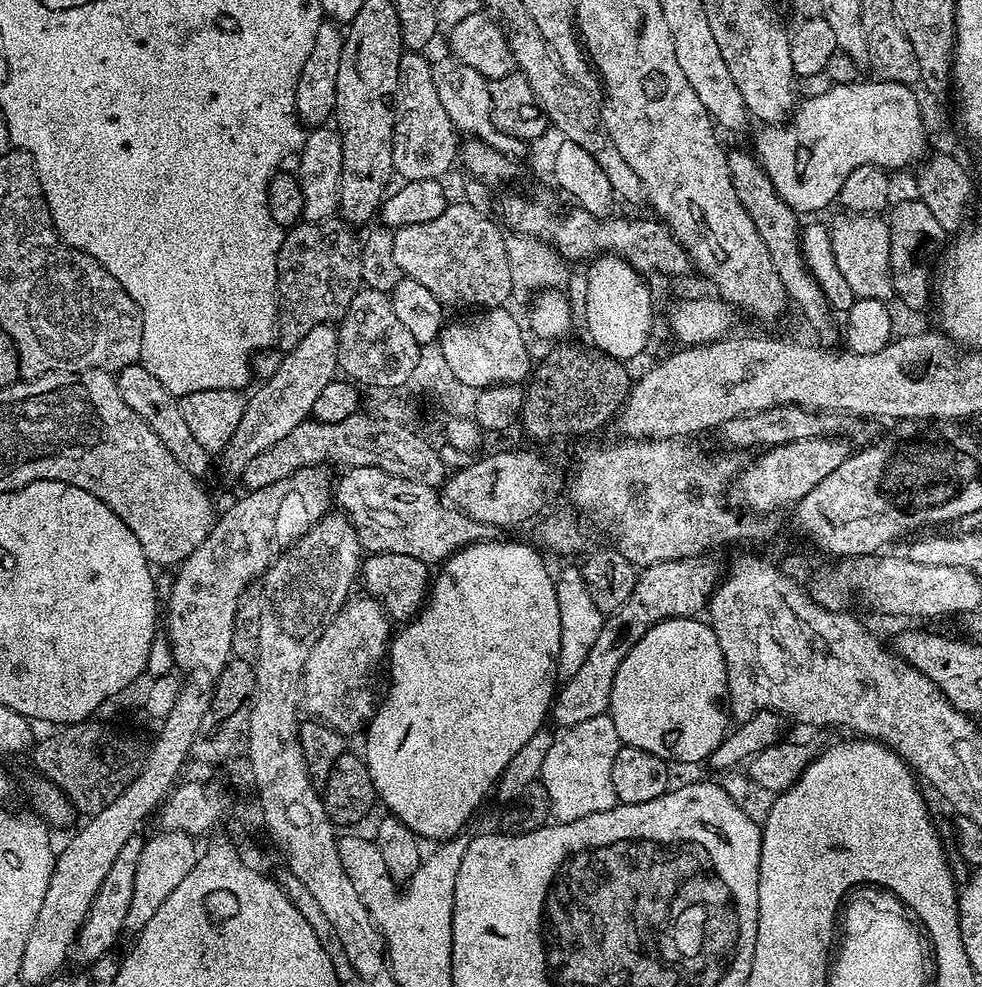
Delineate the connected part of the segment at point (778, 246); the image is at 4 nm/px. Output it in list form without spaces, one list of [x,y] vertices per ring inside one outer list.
[[[729,151],[727,158],[734,190],[742,202],[742,206],[750,214],[754,226],[758,226],[758,232],[762,234],[763,241],[766,242],[766,246],[774,258],[783,282],[803,279],[806,267],[801,251],[801,217],[777,194],[759,161],[749,151],[748,153]]]

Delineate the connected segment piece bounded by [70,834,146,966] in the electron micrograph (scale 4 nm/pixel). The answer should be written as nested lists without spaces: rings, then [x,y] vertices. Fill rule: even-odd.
[[[137,834],[130,838],[130,842],[126,842],[126,846],[122,846],[122,850],[118,850],[118,858],[114,858],[114,866],[110,866],[110,870],[106,873],[106,878],[84,919],[84,924],[76,935],[76,942],[70,953],[73,965],[76,963],[82,964],[80,966],[89,966],[109,955],[113,951],[112,947],[115,946],[116,939],[120,936],[120,931],[125,931],[127,912],[130,910],[131,898],[134,896],[135,878],[145,841],[143,835]]]

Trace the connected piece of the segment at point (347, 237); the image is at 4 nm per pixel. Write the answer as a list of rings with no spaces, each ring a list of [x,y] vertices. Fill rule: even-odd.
[[[332,217],[322,221],[301,222],[285,233],[277,268],[279,306],[276,340],[278,344],[280,342],[281,351],[293,349],[315,326],[337,323],[348,312],[354,294],[360,291],[364,282],[361,245],[352,232],[353,229],[343,219]]]

